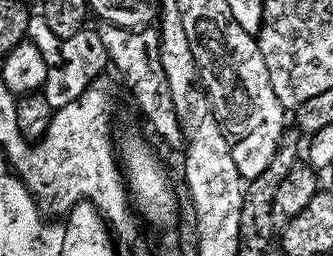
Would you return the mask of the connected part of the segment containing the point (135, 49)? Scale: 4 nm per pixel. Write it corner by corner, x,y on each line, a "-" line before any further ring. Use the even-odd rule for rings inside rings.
103,23
98,33
107,50
110,66
115,66
123,74
124,81
131,86
131,95
140,113
169,146
182,148
181,125
177,121
177,113
173,113
173,96
169,94
169,81
165,81
165,69
161,69
158,30
114,27
112,23

